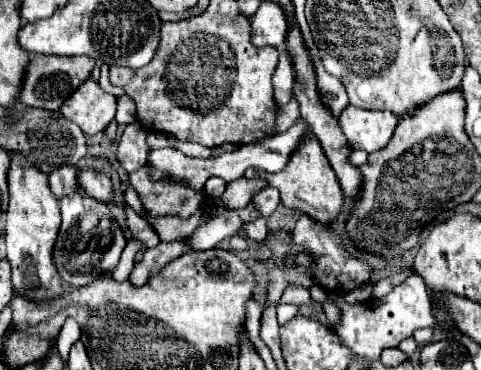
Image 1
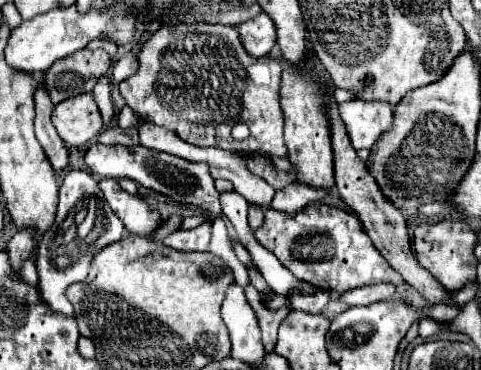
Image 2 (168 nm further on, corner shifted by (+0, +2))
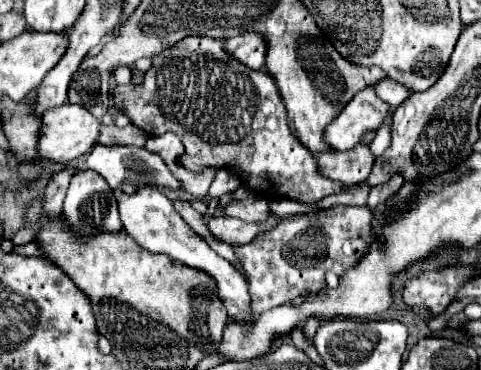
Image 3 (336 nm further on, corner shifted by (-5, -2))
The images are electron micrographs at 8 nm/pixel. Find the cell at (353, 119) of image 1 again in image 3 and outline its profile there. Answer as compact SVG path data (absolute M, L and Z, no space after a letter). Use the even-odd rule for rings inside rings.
M372 85L364 87L350 99L340 115L324 129L324 141L338 151L356 147L364 133L374 131L382 125L390 113L390 105L384 103Z

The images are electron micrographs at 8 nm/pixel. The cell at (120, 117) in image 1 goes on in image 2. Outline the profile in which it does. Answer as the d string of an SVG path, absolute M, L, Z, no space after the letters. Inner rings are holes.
M128 53L125 56L119 58L112 68L112 83L118 84L127 77L136 73L138 69L137 59L132 53Z

